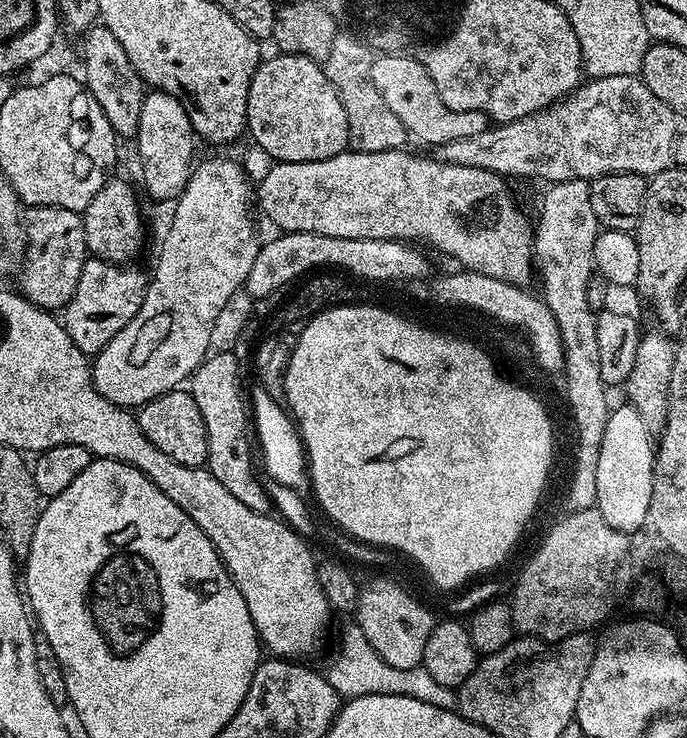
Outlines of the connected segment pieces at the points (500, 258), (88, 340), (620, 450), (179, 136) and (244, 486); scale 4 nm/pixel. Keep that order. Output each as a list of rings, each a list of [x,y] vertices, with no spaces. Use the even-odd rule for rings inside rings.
[[[345,150],[331,156],[322,158],[318,162],[279,162],[271,165],[272,169],[260,180],[260,189],[255,189],[254,200],[260,203],[264,216],[281,233],[285,232],[309,232],[310,234],[322,234],[330,238],[374,238],[375,240],[400,240],[415,242],[417,245],[428,243],[430,247],[437,248],[444,256],[453,256],[461,269],[478,274],[486,274],[490,278],[502,278],[502,282],[519,284],[521,286],[531,285],[534,280],[534,228],[526,217],[520,213],[512,192],[508,189],[509,181],[498,173],[486,169],[478,169],[476,166],[454,165],[448,161],[440,161],[428,156],[415,156],[409,150],[398,152],[379,152],[378,154],[362,154]]]
[[[89,258],[78,274],[78,286],[68,305],[62,309],[62,323],[66,334],[82,350],[85,356],[92,358],[108,345],[110,338],[138,314],[144,301],[144,291],[148,288],[149,277],[140,268],[132,268],[131,263],[112,264],[109,260]]]
[[[627,402],[621,404],[621,408],[613,407],[609,411],[606,430],[602,434],[595,508],[619,532],[635,534],[640,527],[648,524],[654,438],[646,430],[638,410],[634,410]]]
[[[145,91],[134,143],[140,155],[140,176],[144,179],[145,190],[156,200],[179,200],[182,190],[186,190],[186,182],[192,177],[192,151],[198,145],[198,140],[182,102],[178,102],[174,94]]]
[[[218,350],[204,357],[190,377],[190,391],[194,402],[198,404],[198,414],[202,414],[206,428],[206,442],[208,443],[208,458],[206,467],[208,471],[226,486],[238,502],[250,506],[255,512],[271,513],[272,500],[264,489],[262,481],[256,477],[256,468],[252,465],[252,448],[248,445],[250,438],[250,412],[234,412],[226,408],[218,408]]]

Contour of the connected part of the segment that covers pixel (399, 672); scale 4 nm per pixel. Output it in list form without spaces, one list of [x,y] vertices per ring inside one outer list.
[[[352,622],[350,626],[340,636],[340,645],[336,648],[336,653],[332,656],[332,661],[326,669],[326,677],[330,686],[342,698],[354,696],[365,696],[366,694],[394,694],[396,697],[408,697],[417,699],[430,706],[437,706],[439,709],[454,710],[458,704],[458,694],[453,688],[441,686],[434,681],[430,672],[423,665],[410,667],[405,670],[390,666],[390,662],[382,662],[366,642],[366,634],[362,634],[359,624]]]

